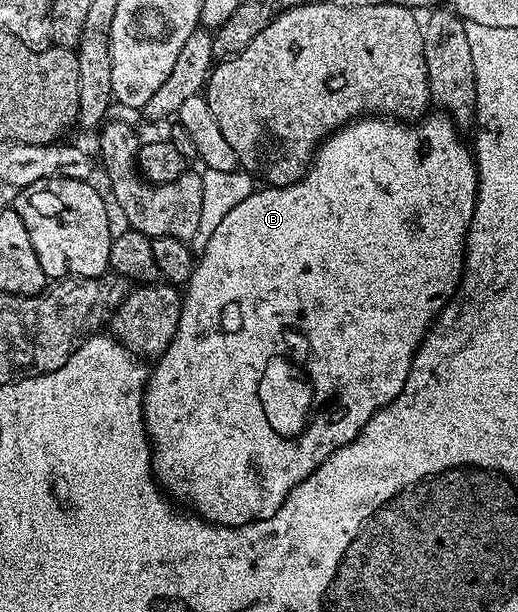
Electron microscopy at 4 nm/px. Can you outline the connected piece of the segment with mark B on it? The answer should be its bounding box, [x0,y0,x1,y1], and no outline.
[143,115,477,527]

